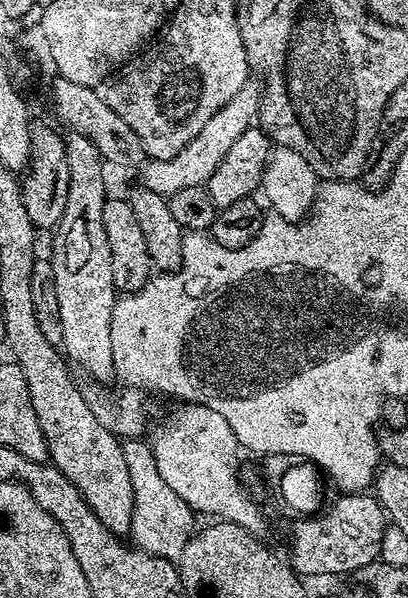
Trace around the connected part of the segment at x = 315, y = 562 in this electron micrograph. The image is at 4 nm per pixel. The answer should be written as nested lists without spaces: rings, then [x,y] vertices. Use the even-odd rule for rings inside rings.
[[[363,491],[339,496],[343,497],[332,500],[326,511],[304,516],[291,529],[289,561],[295,572],[304,578],[327,577],[330,573],[355,575],[361,567],[380,560],[382,535],[389,518],[378,497]]]

